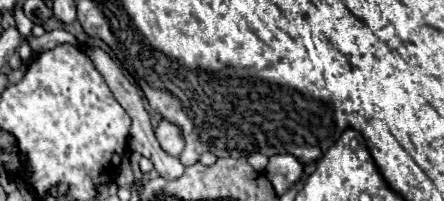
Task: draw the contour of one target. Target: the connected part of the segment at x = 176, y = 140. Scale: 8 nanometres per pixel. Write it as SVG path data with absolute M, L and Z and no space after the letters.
M166 119L160 121L160 125L158 125L158 129L156 129L156 139L158 139L160 147L162 147L168 155L172 155L172 157L178 157L178 155L182 153L182 149L184 149L182 131L180 131L176 125L172 125L170 121L166 121Z

